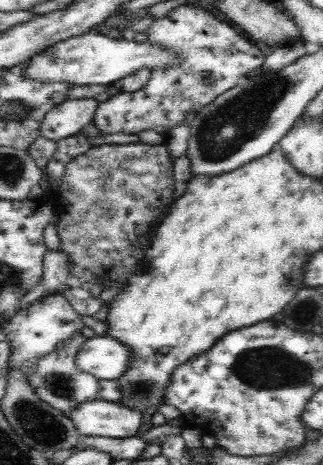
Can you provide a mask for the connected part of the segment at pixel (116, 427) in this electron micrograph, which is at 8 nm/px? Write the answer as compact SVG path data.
M100 399L81 402L67 415L81 438L128 438L134 436L145 421L137 410Z

